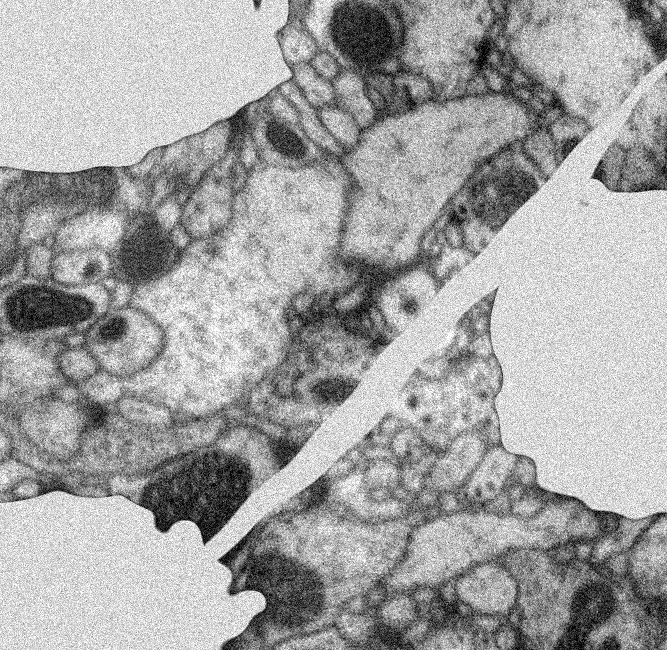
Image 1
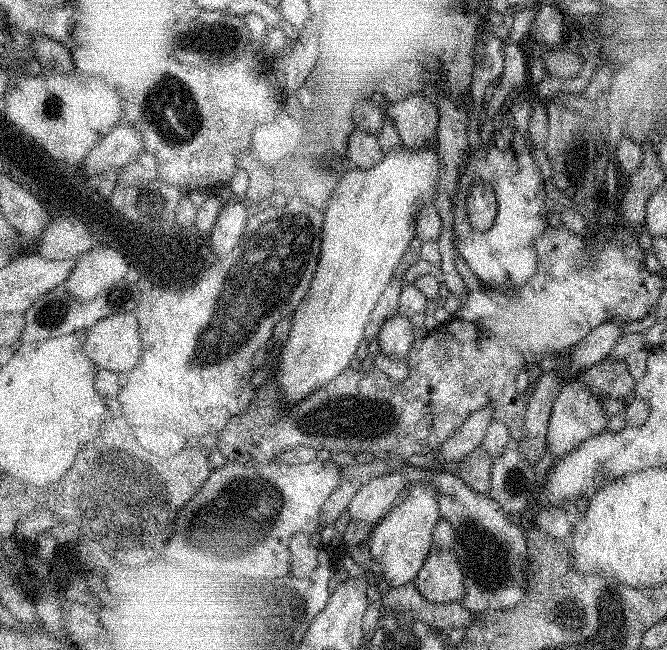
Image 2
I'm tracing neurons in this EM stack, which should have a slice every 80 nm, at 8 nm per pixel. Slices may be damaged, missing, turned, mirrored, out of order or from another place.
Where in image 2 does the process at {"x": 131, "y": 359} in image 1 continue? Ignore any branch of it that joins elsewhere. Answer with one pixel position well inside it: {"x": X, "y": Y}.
{"x": 112, "y": 343}

